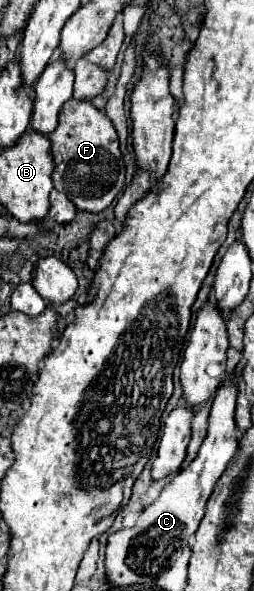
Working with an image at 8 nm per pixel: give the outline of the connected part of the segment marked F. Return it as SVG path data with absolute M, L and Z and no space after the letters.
M76 99L66 101L60 111L60 123L56 131L48 135L48 139L52 143L52 157L56 163L56 169L52 173L56 191L50 193L50 213L48 213L50 221L70 223L76 215L76 207L80 211L100 213L126 187L124 181L126 169L114 125L90 101L76 101Z

